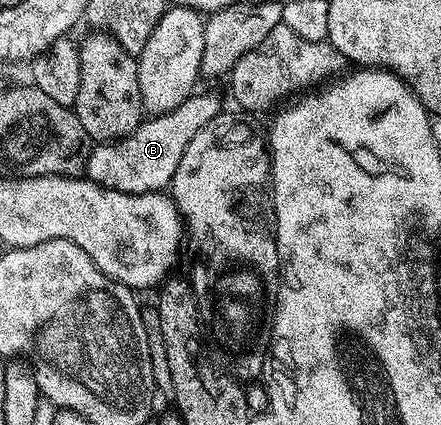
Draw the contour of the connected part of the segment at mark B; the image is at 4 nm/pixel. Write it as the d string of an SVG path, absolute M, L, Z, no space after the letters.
M191 93L180 107L143 120L126 137L93 146L88 155L85 176L112 191L125 193L156 193L165 190L176 175L176 166L184 155L188 143L207 124L223 112L224 105L214 93Z

